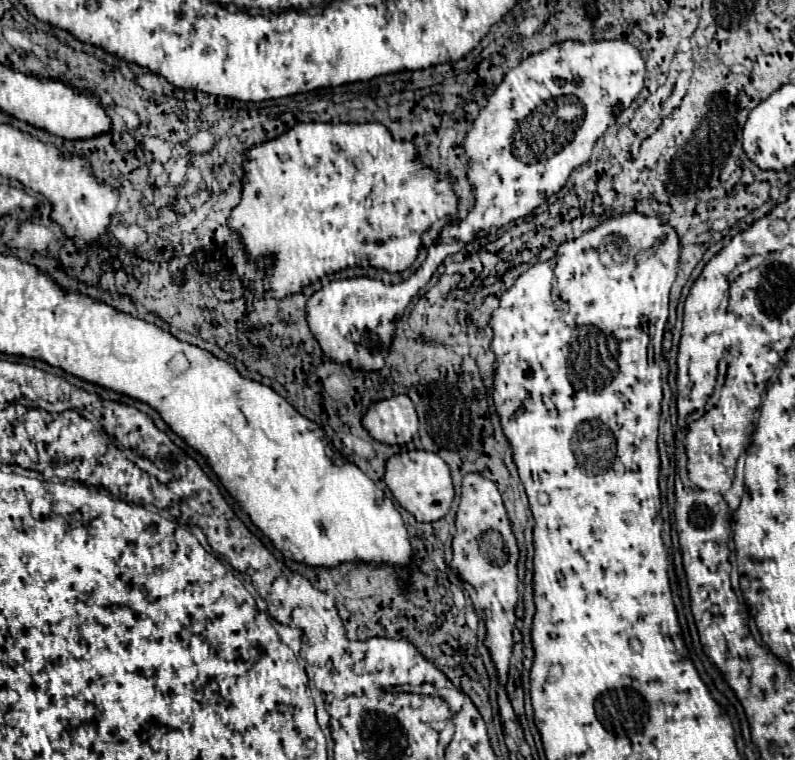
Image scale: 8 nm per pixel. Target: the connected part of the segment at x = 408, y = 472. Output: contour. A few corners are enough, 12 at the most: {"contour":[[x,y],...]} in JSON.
{"contour":[[425,450],[389,458],[385,482],[417,522],[441,520],[455,488]]}

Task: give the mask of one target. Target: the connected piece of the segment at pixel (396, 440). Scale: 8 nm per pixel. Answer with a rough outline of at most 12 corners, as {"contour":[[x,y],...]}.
{"contour":[[403,394],[373,404],[363,426],[377,442],[413,440],[419,418]]}

